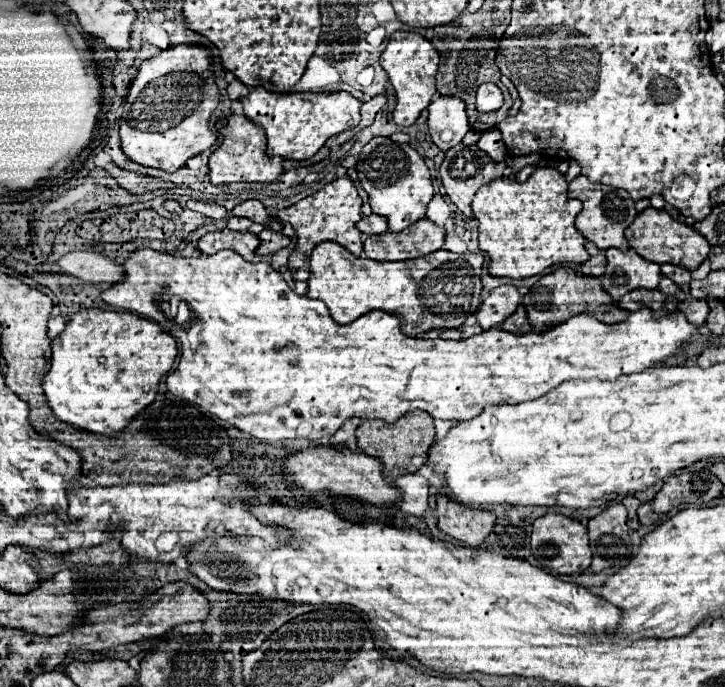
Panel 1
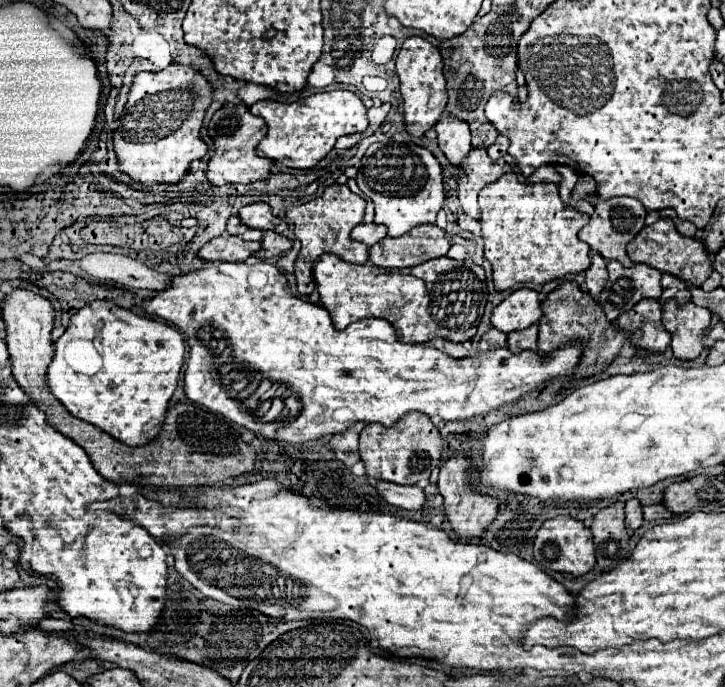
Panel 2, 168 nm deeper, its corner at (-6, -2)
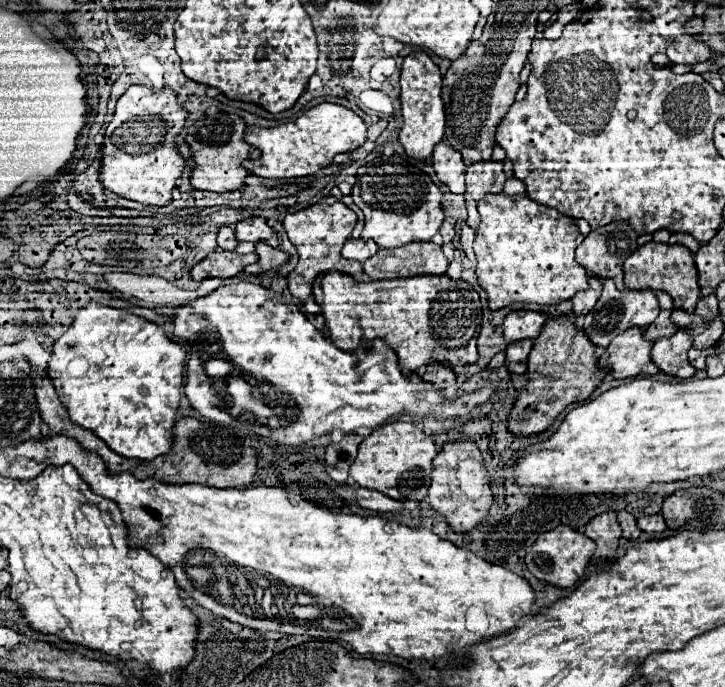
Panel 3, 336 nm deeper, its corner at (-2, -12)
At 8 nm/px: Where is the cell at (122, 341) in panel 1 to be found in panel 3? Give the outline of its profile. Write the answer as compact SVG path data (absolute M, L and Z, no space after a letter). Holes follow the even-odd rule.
M92 302L80 308L66 334L54 342L52 358L48 362L48 376L52 378L56 392L74 424L92 430L120 456L152 460L160 454L166 454L172 444L170 430L176 422L184 362L184 346L170 340L160 326L126 310Z

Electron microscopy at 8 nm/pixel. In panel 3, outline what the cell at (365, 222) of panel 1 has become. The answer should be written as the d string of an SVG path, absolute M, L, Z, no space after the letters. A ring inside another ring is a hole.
M350 238L344 248L342 248L342 256L344 258L350 258L350 260L358 260L358 262L364 262L368 260L370 256L374 256L378 252L378 246L374 240L354 240Z

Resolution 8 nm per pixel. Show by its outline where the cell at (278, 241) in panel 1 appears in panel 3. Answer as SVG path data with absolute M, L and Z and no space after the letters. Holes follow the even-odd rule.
M258 242L256 244L256 254L258 254L258 264L262 266L262 270L272 270L272 268L278 268L282 266L286 260L288 260L288 254L278 250L278 248L272 248L268 246L266 242Z

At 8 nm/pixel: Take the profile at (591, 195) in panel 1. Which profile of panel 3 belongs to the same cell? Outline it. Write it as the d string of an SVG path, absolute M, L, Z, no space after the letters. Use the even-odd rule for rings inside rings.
M614 220L598 230L592 230L584 242L576 248L576 260L586 268L588 274L600 278L612 278L622 290L624 260L638 248L638 234L626 220Z

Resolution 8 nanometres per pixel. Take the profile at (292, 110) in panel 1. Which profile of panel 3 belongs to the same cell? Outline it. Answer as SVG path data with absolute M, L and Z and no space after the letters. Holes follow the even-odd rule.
M322 102L286 124L274 128L252 126L246 130L246 140L262 150L260 158L244 160L244 166L252 174L262 178L298 178L316 174L320 168L332 164L332 158L338 152L352 152L360 148L366 140L366 124L354 110L346 106Z

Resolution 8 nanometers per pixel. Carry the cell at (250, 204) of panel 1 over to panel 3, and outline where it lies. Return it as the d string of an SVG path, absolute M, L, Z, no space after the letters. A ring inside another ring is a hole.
M246 218L236 224L236 238L248 242L266 242L274 236L274 230L264 222L264 218Z

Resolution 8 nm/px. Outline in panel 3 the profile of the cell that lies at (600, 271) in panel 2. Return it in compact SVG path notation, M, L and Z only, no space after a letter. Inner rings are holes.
M590 276L590 288L586 292L578 292L578 296L572 298L574 302L574 314L586 314L594 308L598 296L602 292L602 280L598 276Z

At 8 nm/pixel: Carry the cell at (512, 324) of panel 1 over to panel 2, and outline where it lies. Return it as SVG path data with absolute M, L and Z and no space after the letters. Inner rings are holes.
M534 324L526 330L510 332L508 334L508 348L514 354L520 354L522 350L536 350L536 340L538 340L538 324Z

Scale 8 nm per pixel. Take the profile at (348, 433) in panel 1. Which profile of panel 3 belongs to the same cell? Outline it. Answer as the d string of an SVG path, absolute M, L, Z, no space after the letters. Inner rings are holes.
M344 434L340 442L332 442L326 448L326 472L338 484L346 482L348 470L356 458L358 444L364 440L360 434Z

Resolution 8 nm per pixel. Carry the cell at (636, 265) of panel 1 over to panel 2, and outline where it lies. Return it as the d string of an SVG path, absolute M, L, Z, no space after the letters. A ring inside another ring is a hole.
M608 262L608 282L596 302L602 306L606 318L614 322L618 316L628 312L642 298L658 300L662 294L660 278L662 272L646 264L634 264L632 268L622 268L620 262Z

